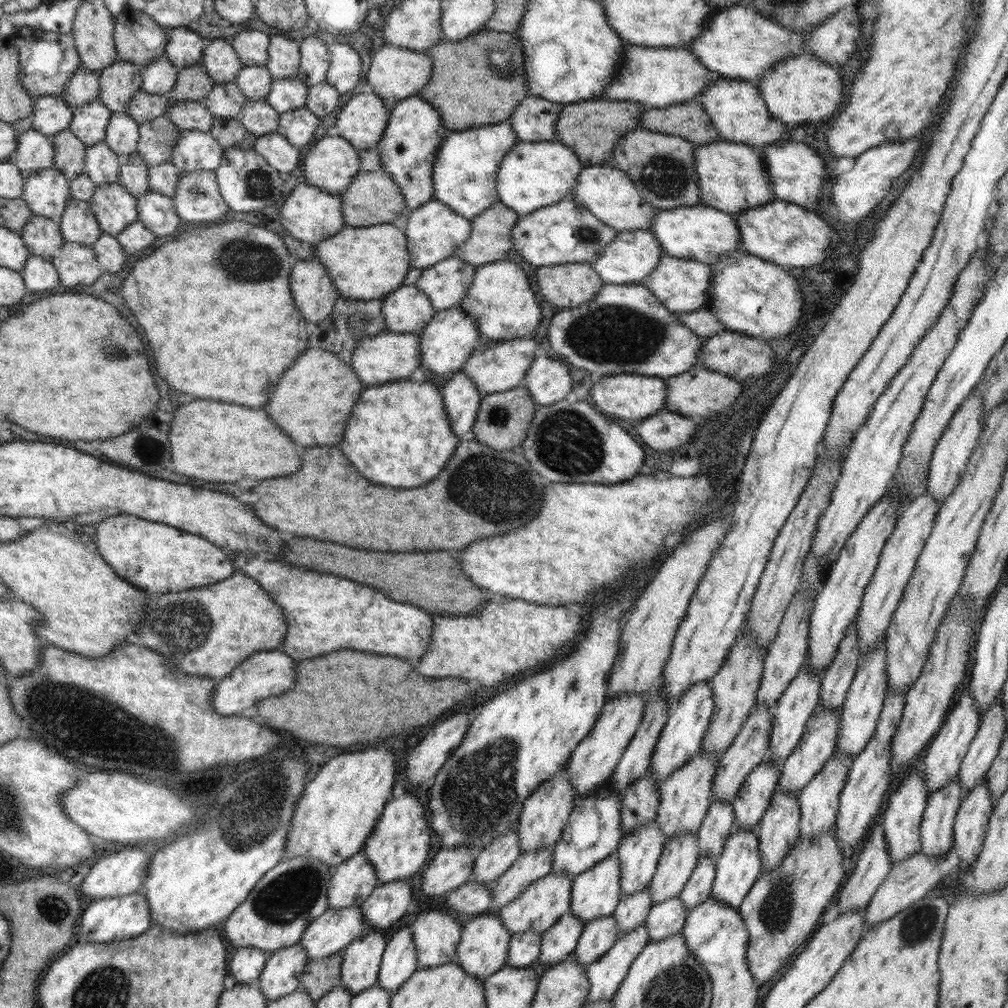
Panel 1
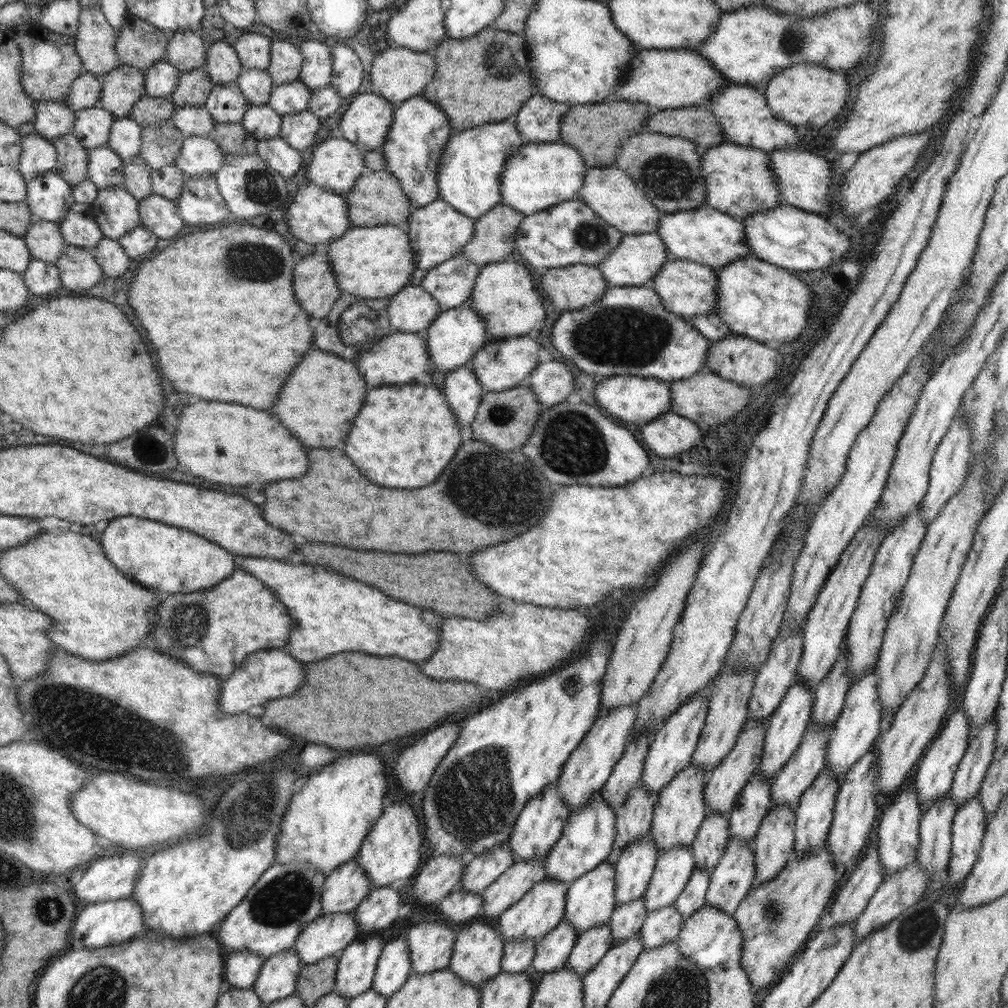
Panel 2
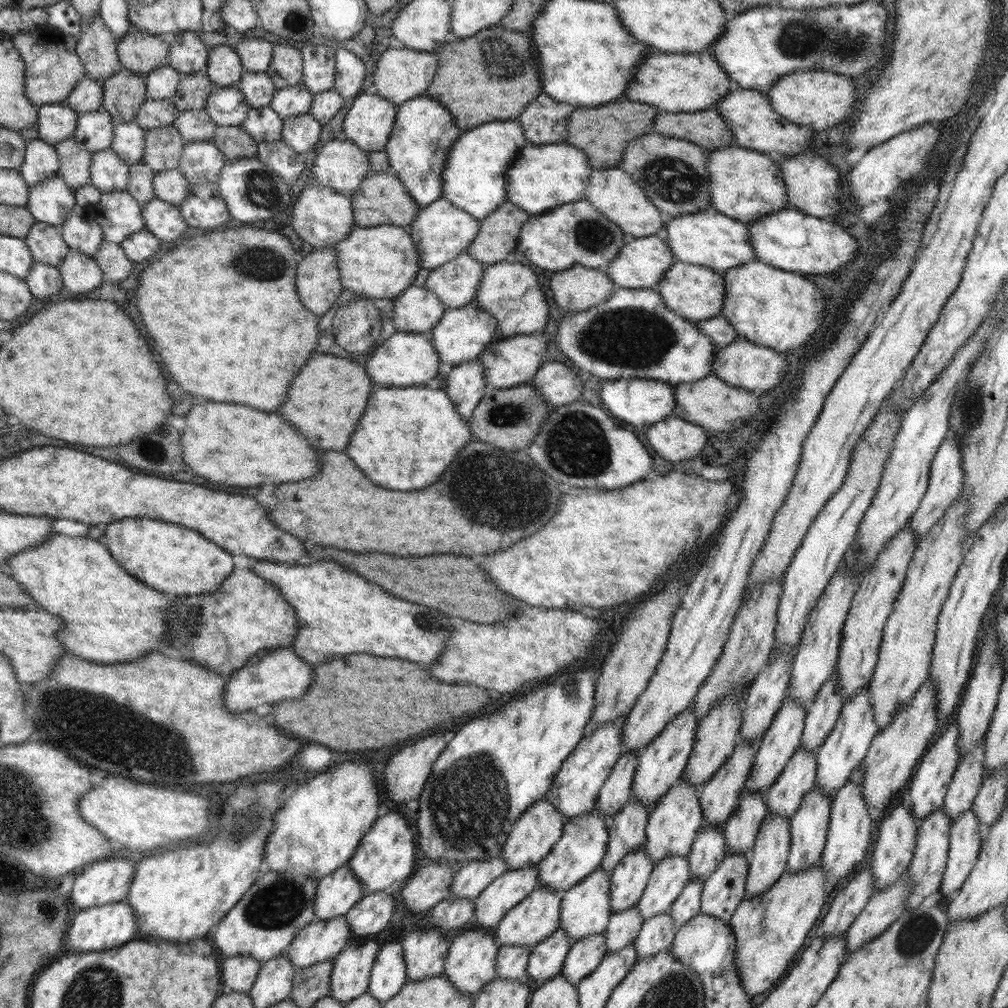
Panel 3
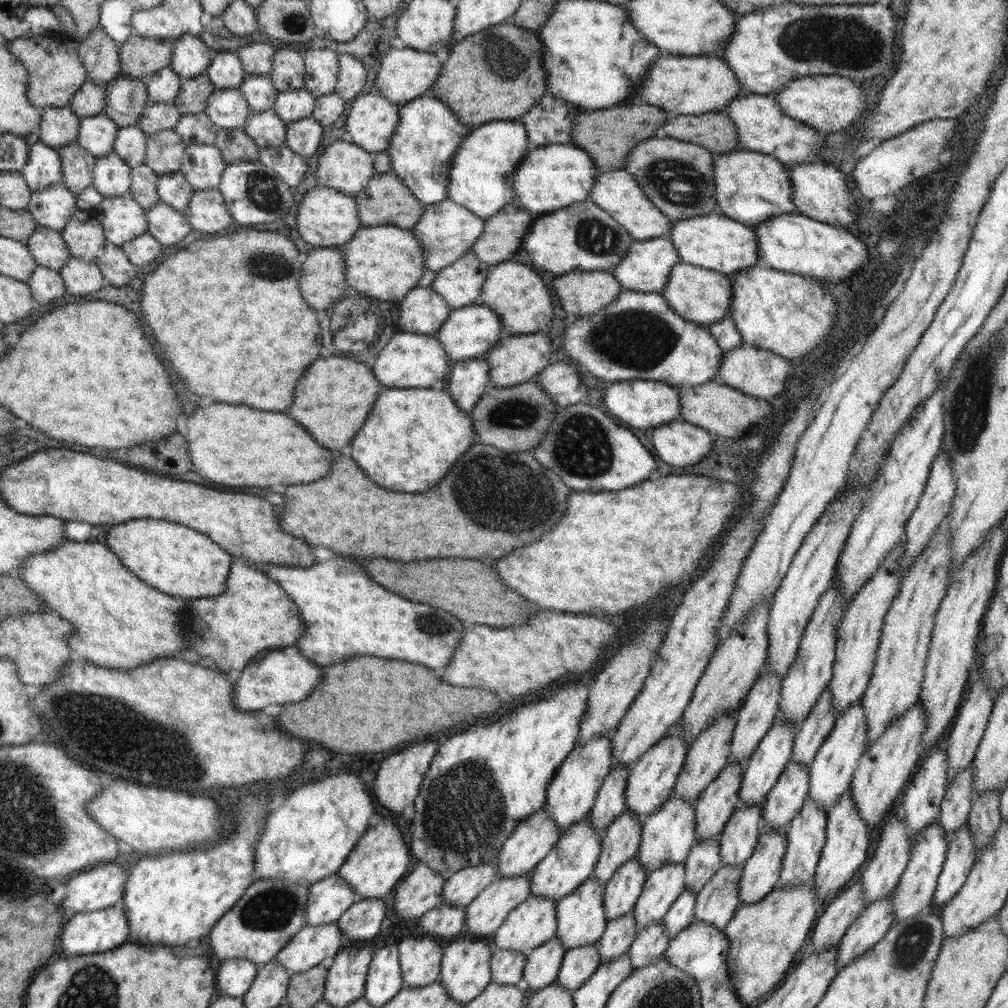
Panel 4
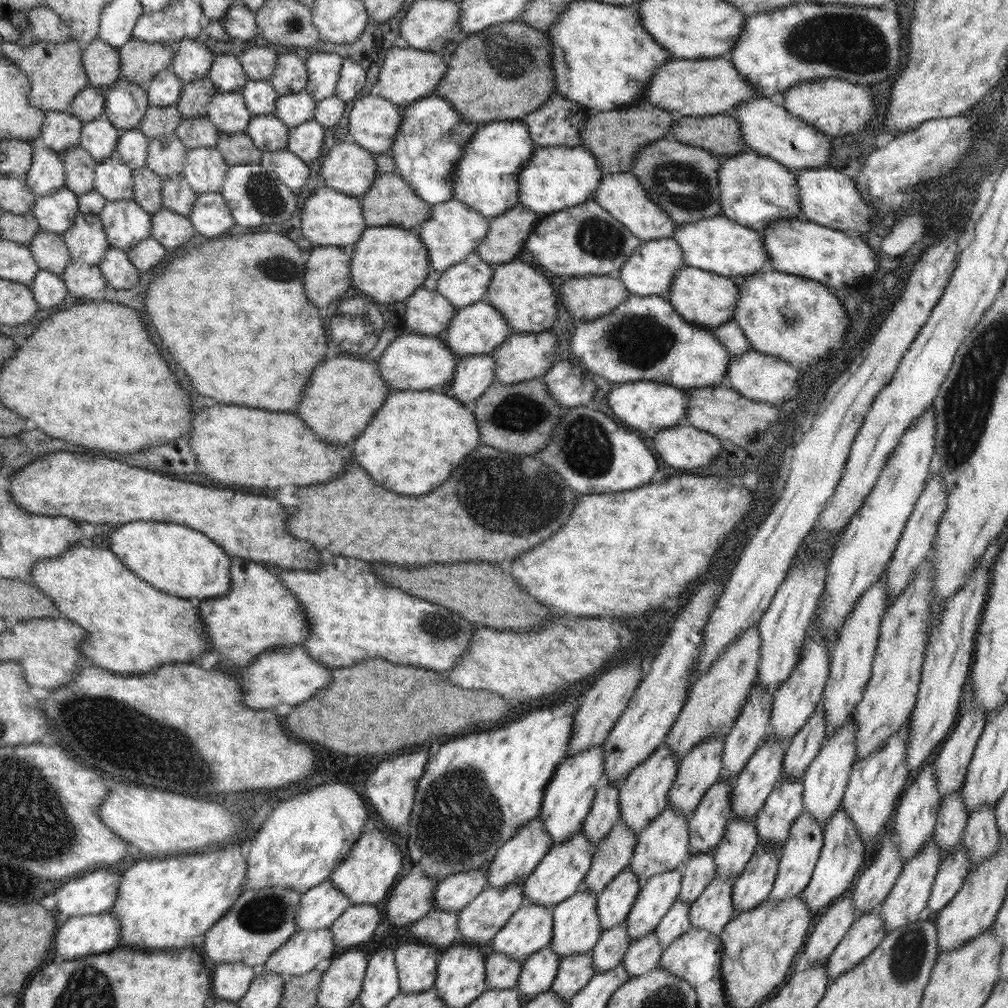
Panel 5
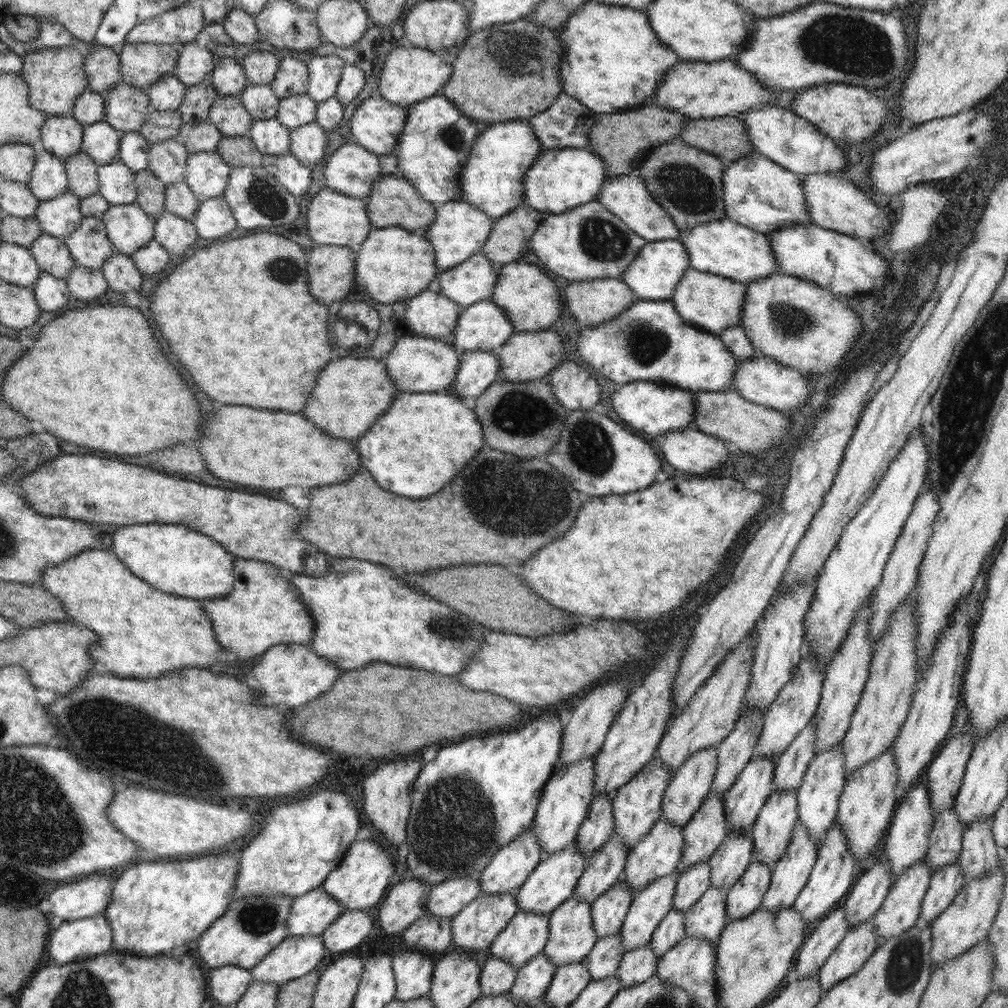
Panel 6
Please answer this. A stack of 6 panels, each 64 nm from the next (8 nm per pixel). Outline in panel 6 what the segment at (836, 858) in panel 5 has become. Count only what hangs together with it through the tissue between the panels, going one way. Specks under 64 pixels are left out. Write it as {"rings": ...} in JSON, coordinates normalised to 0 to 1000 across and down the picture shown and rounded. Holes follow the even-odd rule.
{"rings":[[[827,815],[825,821],[820,825],[817,836],[812,843],[812,851],[808,856],[802,875],[791,889],[787,901],[798,910],[800,917],[808,916],[810,913],[817,912],[823,903],[831,898],[835,889],[840,889],[843,877],[847,875],[847,848],[841,842],[841,832],[836,827],[835,818]]]}

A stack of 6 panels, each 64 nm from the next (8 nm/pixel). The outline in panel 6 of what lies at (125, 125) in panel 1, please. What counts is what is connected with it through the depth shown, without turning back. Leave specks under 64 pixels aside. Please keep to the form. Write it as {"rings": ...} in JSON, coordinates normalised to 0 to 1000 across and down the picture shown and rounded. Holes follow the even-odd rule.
{"rings":[[[138,131],[120,133],[117,157],[132,171],[148,167],[148,149],[150,142]]]}

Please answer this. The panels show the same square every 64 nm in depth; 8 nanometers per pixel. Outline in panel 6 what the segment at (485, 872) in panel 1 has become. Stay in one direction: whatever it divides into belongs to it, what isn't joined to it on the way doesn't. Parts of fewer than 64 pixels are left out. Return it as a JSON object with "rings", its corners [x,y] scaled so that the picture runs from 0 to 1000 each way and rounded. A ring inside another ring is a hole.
{"rings":[[[459,869],[441,873],[428,880],[422,893],[422,903],[427,908],[447,912],[476,888],[475,872]]]}

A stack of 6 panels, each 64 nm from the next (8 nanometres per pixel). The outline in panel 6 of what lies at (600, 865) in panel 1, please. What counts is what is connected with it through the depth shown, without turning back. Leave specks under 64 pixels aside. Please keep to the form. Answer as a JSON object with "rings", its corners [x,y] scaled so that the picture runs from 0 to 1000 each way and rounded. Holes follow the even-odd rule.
{"rings":[[[566,890],[545,907],[545,930],[539,945],[552,960],[561,956],[577,954],[585,946],[589,937],[591,937],[592,931],[589,916],[587,916],[586,897],[587,895]]]}

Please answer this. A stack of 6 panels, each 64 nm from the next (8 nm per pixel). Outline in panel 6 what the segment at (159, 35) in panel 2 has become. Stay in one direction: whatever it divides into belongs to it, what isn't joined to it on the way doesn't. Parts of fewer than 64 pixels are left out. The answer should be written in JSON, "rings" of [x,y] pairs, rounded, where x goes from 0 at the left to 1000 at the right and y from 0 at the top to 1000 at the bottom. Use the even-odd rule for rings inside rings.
{"rings":[[[123,42],[116,50],[120,60],[119,81],[142,89],[146,89],[151,83],[166,73],[172,73],[178,55],[177,47],[168,44],[143,42],[130,42],[127,44]]]}

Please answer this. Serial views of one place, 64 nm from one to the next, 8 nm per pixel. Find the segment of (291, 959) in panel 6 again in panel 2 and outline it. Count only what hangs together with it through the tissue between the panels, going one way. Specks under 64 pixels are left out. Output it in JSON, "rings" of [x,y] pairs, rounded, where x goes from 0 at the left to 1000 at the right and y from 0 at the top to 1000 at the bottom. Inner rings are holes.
{"rings":[[[350,904],[315,909],[310,916],[302,918],[291,941],[301,956],[336,947],[356,926],[354,918]]]}

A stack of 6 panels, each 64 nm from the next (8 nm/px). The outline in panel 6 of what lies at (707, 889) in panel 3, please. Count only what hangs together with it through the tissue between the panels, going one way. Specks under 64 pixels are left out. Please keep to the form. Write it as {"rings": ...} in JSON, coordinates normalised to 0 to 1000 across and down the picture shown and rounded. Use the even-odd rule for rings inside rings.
{"rings":[[[703,879],[702,883],[679,906],[681,915],[679,915],[680,929],[697,929],[704,935],[712,934],[716,922],[722,917],[722,906],[719,901],[721,897],[722,881],[718,879]]]}

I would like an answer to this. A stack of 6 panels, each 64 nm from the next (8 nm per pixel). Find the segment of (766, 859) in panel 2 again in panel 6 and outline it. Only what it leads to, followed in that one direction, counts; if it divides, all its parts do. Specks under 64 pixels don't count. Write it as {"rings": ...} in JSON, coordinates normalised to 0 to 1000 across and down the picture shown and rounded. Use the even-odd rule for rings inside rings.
{"rings":[[[747,849],[740,865],[722,881],[719,893],[722,916],[745,909],[753,902],[765,876],[765,867],[766,859],[750,854],[750,849]]]}

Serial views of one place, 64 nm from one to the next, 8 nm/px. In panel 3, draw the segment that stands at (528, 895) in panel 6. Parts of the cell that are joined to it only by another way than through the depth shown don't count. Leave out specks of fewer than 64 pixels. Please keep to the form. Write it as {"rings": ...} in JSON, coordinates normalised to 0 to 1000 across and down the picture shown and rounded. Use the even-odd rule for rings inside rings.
{"rings":[[[591,800],[587,805],[567,811],[560,817],[561,823],[548,844],[533,857],[533,873],[537,879],[548,883],[563,883],[573,877],[588,863],[594,860],[603,841],[605,811],[597,809]]]}

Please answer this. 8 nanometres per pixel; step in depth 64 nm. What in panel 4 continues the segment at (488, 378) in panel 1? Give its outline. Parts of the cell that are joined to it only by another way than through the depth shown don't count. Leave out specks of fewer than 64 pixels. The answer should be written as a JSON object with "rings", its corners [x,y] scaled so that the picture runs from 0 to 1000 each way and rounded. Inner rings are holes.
{"rings":[[[538,330],[501,332],[480,355],[484,359],[487,382],[497,384],[529,377],[539,368],[540,364],[544,364],[544,361],[549,358],[546,355],[546,335]]]}

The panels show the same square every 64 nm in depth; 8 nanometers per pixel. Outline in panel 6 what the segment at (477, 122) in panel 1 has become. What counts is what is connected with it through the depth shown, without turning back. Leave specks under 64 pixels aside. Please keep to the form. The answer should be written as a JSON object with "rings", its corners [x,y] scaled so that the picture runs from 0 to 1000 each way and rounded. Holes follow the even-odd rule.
{"rings":[[[520,17],[507,23],[492,23],[469,31],[460,39],[450,61],[448,75],[437,93],[454,105],[460,114],[476,121],[524,119],[536,113],[558,91],[556,54],[559,44],[555,34]]]}

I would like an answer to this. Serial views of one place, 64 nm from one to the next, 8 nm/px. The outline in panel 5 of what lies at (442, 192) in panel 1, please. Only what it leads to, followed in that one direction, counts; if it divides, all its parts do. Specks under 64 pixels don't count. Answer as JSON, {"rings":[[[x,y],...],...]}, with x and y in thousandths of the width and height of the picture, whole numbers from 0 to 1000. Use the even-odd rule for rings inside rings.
{"rings":[[[499,119],[474,125],[451,165],[449,196],[485,217],[500,212],[515,200],[515,173],[531,148],[524,126],[518,120]]]}

